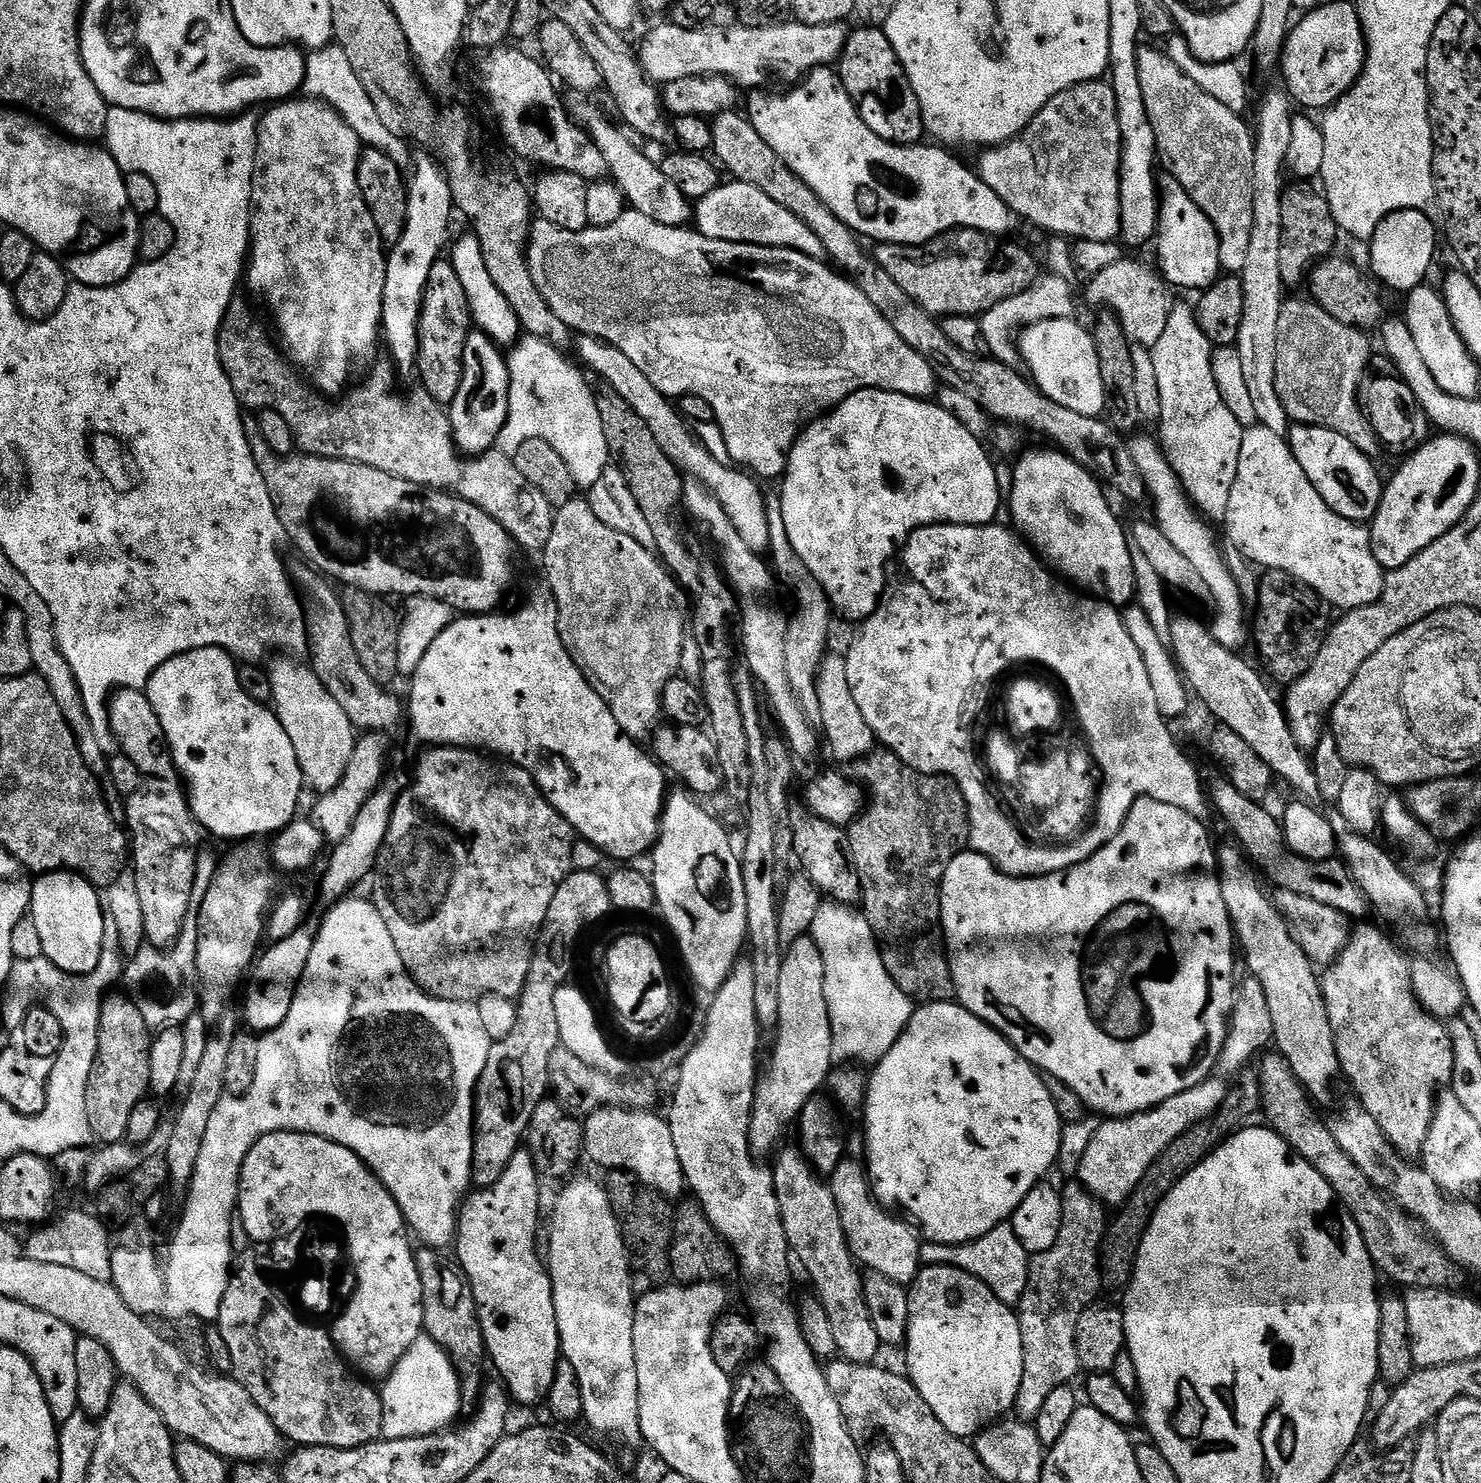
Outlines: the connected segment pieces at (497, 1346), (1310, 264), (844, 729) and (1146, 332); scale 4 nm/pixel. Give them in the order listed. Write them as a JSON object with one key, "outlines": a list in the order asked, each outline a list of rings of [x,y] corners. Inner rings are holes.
{"outlines":[[[[527,1150],[516,1152],[502,1178],[498,1178],[494,1186],[476,1188],[463,1201],[456,1222],[454,1249],[459,1271],[476,1300],[484,1347],[490,1357],[490,1364],[492,1360],[497,1374],[501,1376],[497,1377],[515,1403],[517,1400],[520,1404],[543,1405],[548,1399],[548,1391],[554,1382],[554,1370],[562,1353],[554,1314],[552,1277],[548,1274],[541,1253],[540,1256],[536,1253],[536,1231],[540,1228],[540,1183],[542,1177],[534,1166],[531,1154]]],[[[1292,182],[1284,189],[1282,197],[1282,282],[1292,290],[1305,283],[1313,268],[1337,251],[1336,219],[1330,210],[1330,202],[1323,191],[1312,189],[1308,182]]],[[[825,655],[820,664],[816,685],[818,686],[818,706],[820,707],[819,727],[822,729],[826,748],[832,751],[832,756],[839,762],[860,762],[872,752],[872,747],[877,747],[878,741],[874,730],[866,723],[866,717],[858,702],[854,702],[854,693],[850,690],[850,678],[846,674],[844,656]]],[[[1117,258],[1089,280],[1092,280],[1088,284],[1089,302],[1097,304],[1097,309],[1107,310],[1117,316],[1133,345],[1153,348],[1158,338],[1162,338],[1174,307],[1174,299],[1170,294],[1172,292],[1161,273],[1140,260]]]]}

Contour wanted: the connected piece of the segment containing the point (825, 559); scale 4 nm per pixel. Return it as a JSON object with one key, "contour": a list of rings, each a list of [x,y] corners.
{"contour":[[[864,388],[853,396],[847,396],[831,412],[825,412],[823,416],[813,420],[800,433],[788,455],[788,465],[782,477],[784,485],[778,489],[782,502],[782,519],[786,522],[786,534],[790,534],[790,546],[794,546],[794,550],[798,550],[798,558],[802,558],[803,571],[809,572],[807,575],[822,589],[835,615],[837,612],[848,620],[860,622],[876,608],[886,590],[884,567],[891,560],[893,563],[894,557],[908,543],[908,536],[914,529],[924,528],[927,524],[982,525],[993,523],[997,519],[996,515],[1000,512],[1000,480],[996,477],[996,468],[992,465],[987,450],[980,444],[983,444],[981,437],[970,434],[970,430],[966,430],[966,426],[962,426],[962,422],[958,422],[958,418],[940,407],[939,403],[928,398],[887,392],[881,388]]]}

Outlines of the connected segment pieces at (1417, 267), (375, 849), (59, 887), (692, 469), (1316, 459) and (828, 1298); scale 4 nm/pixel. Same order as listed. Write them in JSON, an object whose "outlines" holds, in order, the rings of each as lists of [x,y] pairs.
{"outlines":[[[[1419,207],[1403,208],[1390,214],[1380,223],[1378,230],[1374,230],[1370,241],[1372,247],[1370,272],[1385,289],[1393,288],[1396,292],[1407,294],[1425,283],[1424,275],[1431,270],[1432,259],[1436,256],[1438,224],[1424,212],[1427,211]]],[[[387,786],[377,788],[376,793],[362,806],[350,834],[346,834],[342,843],[331,849],[332,857],[328,860],[324,881],[320,884],[320,892],[328,899],[328,902],[335,902],[347,897],[351,893],[348,891],[363,878],[364,872],[371,873],[373,871],[376,856],[384,844],[385,832],[390,824],[397,795],[397,789],[387,788]]],[[[45,872],[32,885],[30,915],[42,937],[43,957],[71,976],[85,976],[98,966],[102,954],[105,905],[96,885],[77,872]]],[[[577,335],[574,348],[575,344],[575,359],[589,373],[597,372],[603,383],[614,386],[615,392],[630,406],[634,406],[634,410],[638,410],[638,418],[642,418],[642,422],[650,426],[654,438],[658,438],[658,446],[662,446],[664,453],[675,461],[677,467],[689,477],[704,483],[718,498],[718,502],[722,502],[722,510],[730,514],[730,522],[734,522],[734,527],[750,546],[750,550],[767,553],[770,522],[766,522],[766,496],[765,493],[760,493],[760,488],[756,485],[759,483],[747,471],[718,462],[718,458],[714,458],[714,454],[710,454],[710,450],[706,450],[706,446],[696,439],[695,431],[680,415],[677,405],[669,397],[663,396],[658,386],[654,386],[654,382],[650,382],[650,378],[646,378],[646,374],[642,374],[642,370],[638,370],[638,366],[634,366],[634,362],[630,362],[626,354],[622,354],[622,350],[597,336]]],[[[1293,423],[1286,433],[1298,466],[1310,478],[1314,490],[1322,494],[1326,506],[1342,518],[1357,522],[1371,522],[1376,517],[1380,499],[1384,493],[1382,479],[1376,473],[1373,461],[1350,438],[1322,426]]],[[[799,1147],[783,1148],[775,1153],[776,1164],[771,1169],[791,1255],[798,1264],[800,1259],[816,1287],[814,1296],[824,1308],[839,1359],[852,1364],[872,1364],[882,1345],[864,1302],[862,1272],[848,1248],[831,1187],[817,1175]]]]}

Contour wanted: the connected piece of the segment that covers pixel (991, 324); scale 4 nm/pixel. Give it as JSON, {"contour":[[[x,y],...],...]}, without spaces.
{"contour":[[[1044,274],[1022,294],[1014,294],[1014,298],[1006,298],[998,302],[998,306],[986,310],[984,315],[979,317],[979,321],[982,334],[986,334],[989,353],[1003,364],[1019,365],[1021,359],[1018,337],[1023,329],[1029,324],[1037,324],[1043,320],[1063,320],[1077,315],[1076,296],[1072,293],[1072,287],[1073,281],[1064,280],[1055,274]]]}

